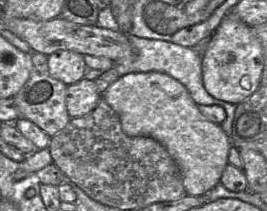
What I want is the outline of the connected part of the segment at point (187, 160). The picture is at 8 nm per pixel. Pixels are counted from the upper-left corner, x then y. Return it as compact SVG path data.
M156 71L130 73L111 84L103 98L118 114L127 136L151 137L164 146L179 167L186 195L206 195L220 183L228 164L231 140L220 125L208 121L200 113L182 83Z

